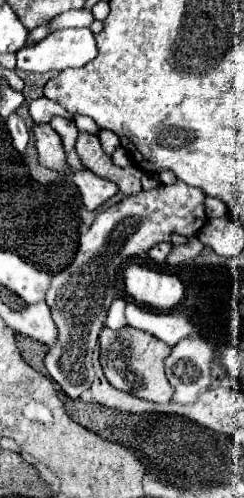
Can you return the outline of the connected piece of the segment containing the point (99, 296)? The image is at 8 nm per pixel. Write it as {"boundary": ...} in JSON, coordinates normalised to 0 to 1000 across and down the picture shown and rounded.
{"boundary":[[[746,361],[713,369],[648,369],[623,382],[582,382],[508,398],[475,414],[393,430],[377,454],[328,474],[311,522],[213,554],[189,606],[213,618],[213,639],[238,651],[238,691],[189,711],[189,743],[213,763],[287,795],[328,799],[385,763],[377,711],[402,699],[402,671],[434,647],[434,627],[484,594],[484,566],[459,562],[500,526],[533,514],[574,514],[656,486],[689,486],[705,470],[795,474],[844,450],[844,390]]]}

